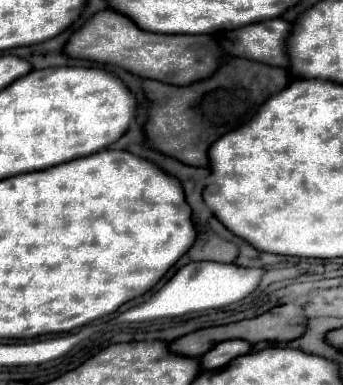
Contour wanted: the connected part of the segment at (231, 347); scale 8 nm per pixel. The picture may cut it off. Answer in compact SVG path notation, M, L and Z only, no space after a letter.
M241 339L223 341L201 357L201 365L203 365L203 369L219 369L219 367L225 367L231 359L235 359L243 353L249 353L251 349L253 349L253 345L247 341L241 341Z

